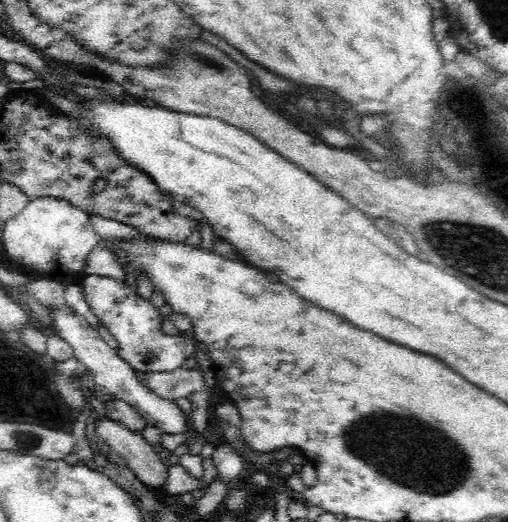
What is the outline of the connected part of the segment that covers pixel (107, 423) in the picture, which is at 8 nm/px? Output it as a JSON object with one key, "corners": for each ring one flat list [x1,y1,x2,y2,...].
{"corners":[[105,416,95,422,95,436,110,446,114,453,118,453,146,486,163,491,162,486,169,477,169,466,141,434]]}

